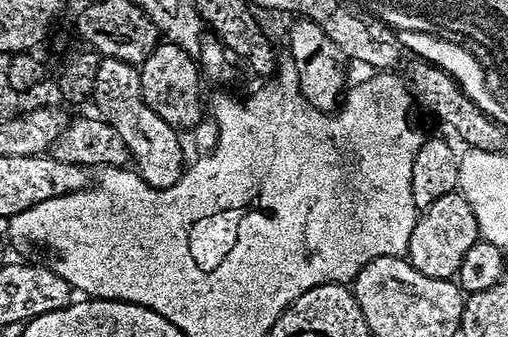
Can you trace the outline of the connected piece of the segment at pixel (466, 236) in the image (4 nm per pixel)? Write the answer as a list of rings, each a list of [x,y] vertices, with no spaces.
[[[456,190],[440,197],[440,201],[425,208],[417,216],[408,260],[426,277],[453,280],[460,269],[460,261],[464,261],[464,253],[468,253],[468,249],[479,242],[476,213],[472,213],[472,205],[463,197],[461,190]]]

